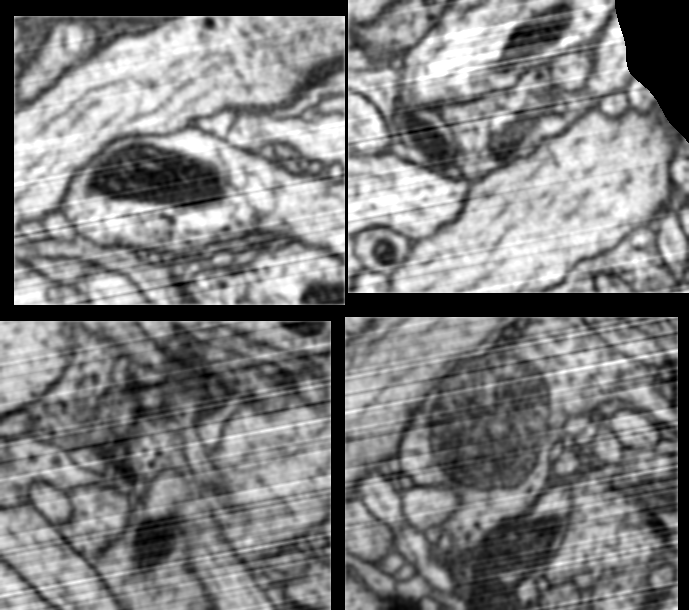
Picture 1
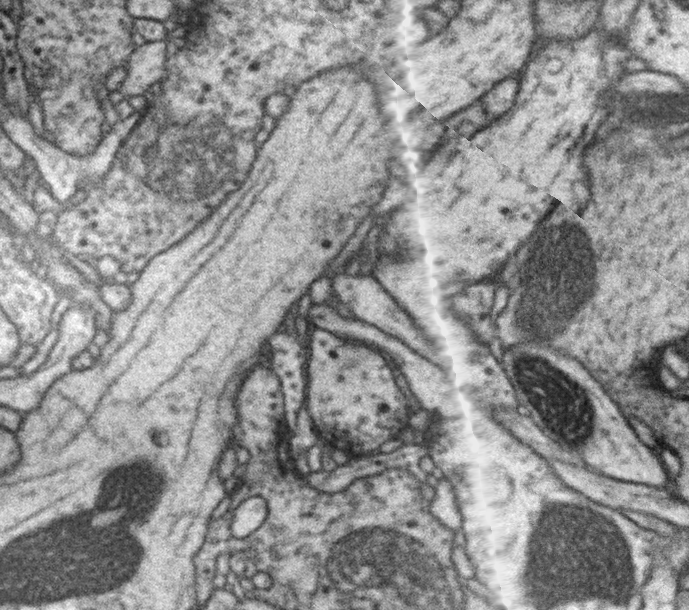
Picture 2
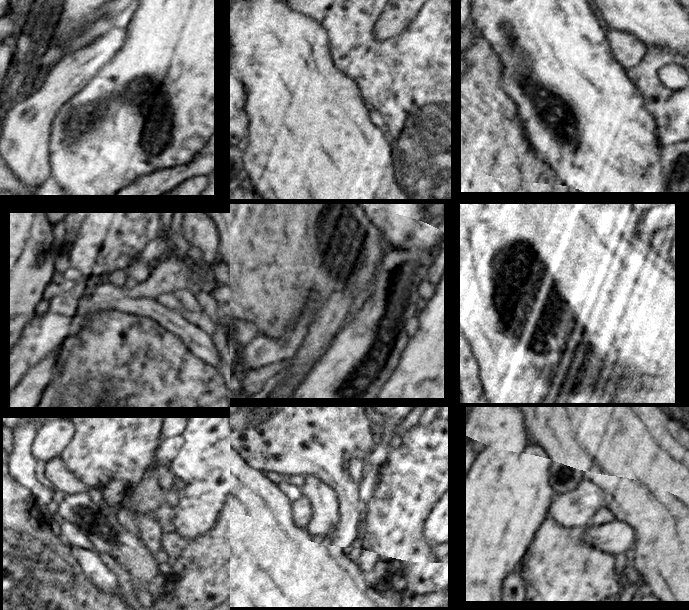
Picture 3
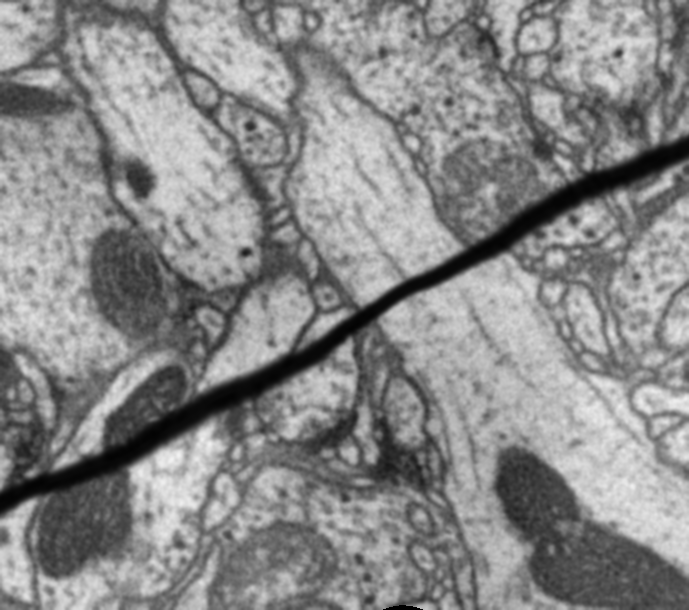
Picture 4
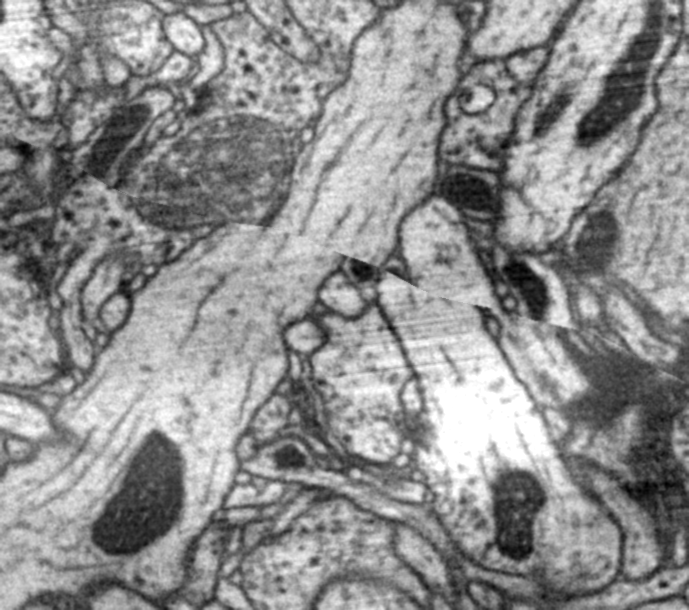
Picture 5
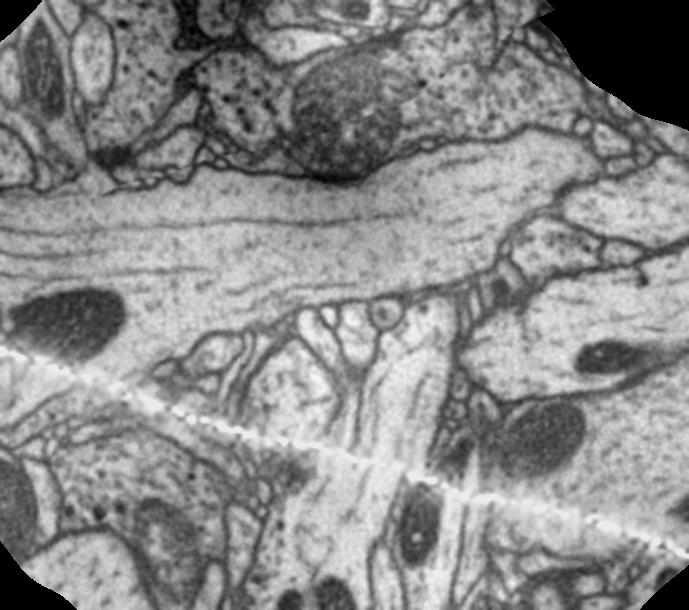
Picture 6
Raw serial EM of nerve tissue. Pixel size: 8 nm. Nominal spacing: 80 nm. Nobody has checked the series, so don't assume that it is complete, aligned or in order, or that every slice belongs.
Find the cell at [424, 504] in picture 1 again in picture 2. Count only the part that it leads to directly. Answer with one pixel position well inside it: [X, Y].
[76, 327]

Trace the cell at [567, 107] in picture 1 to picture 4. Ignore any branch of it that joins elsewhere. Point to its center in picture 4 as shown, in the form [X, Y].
[261, 141]

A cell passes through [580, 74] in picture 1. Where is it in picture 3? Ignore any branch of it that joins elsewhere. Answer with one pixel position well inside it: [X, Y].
[629, 50]

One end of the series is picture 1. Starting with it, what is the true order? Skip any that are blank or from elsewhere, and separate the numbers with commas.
1, 5, 3, 6, 4, 2

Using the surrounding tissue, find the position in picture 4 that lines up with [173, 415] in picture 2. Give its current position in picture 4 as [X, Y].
[497, 421]

